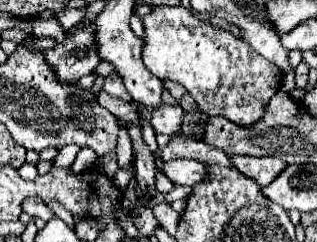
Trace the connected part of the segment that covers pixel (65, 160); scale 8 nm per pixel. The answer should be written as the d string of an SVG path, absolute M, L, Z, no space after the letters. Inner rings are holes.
M75 144L63 146L63 148L59 150L59 156L53 160L53 166L57 166L57 168L69 168L69 166L73 164L73 160L75 160L75 156L77 156L79 150L81 150L81 148L75 146Z

